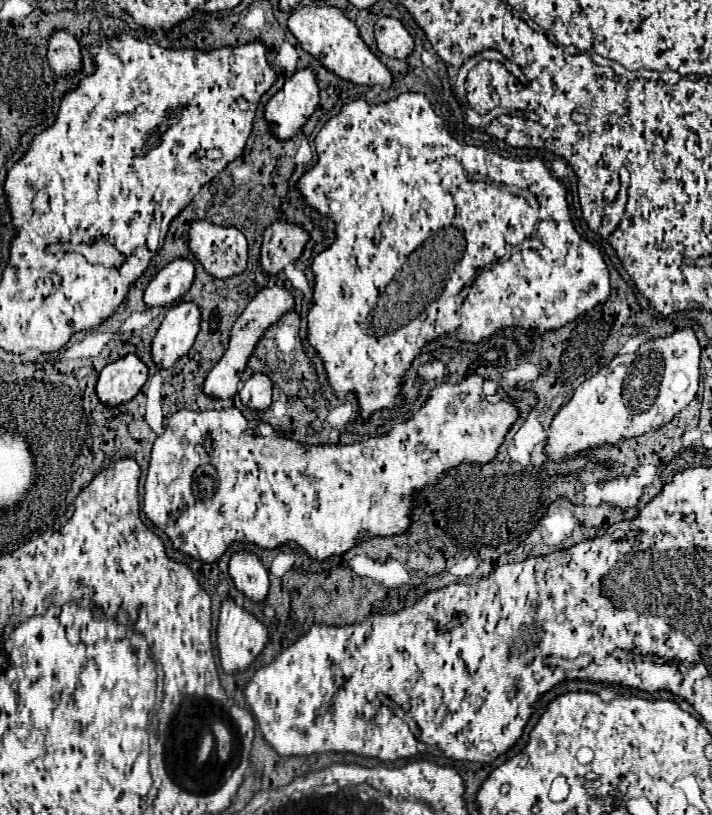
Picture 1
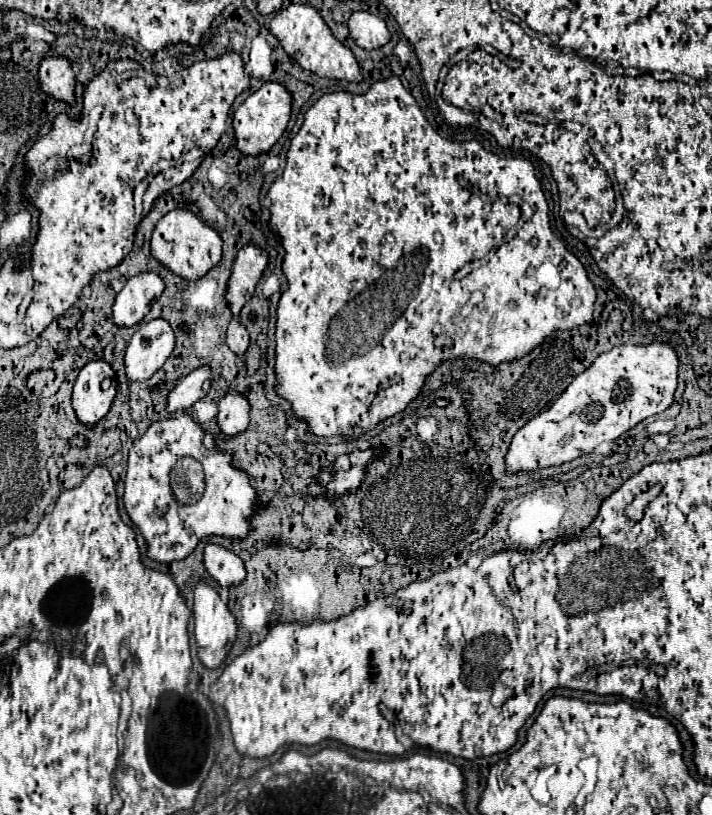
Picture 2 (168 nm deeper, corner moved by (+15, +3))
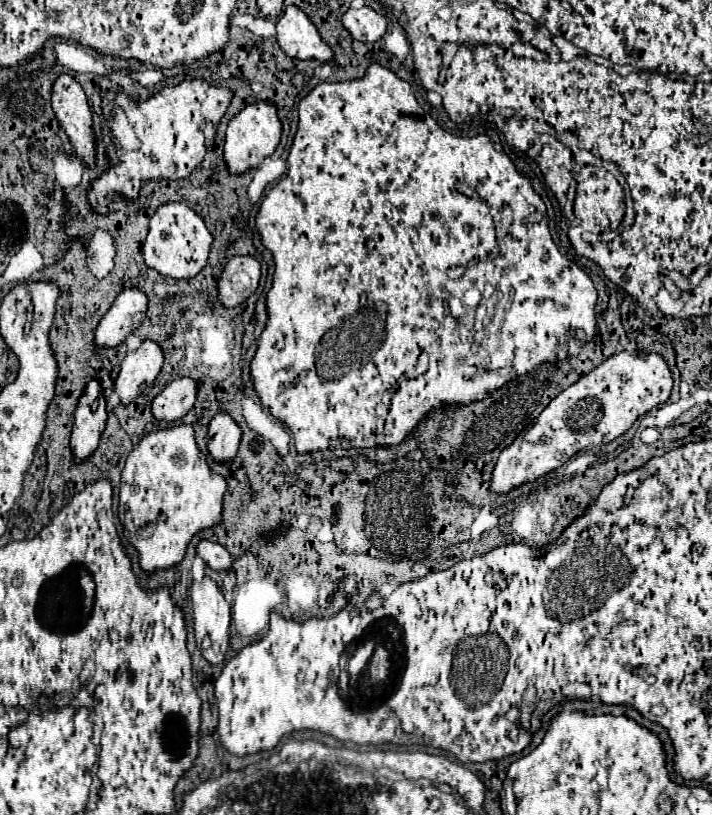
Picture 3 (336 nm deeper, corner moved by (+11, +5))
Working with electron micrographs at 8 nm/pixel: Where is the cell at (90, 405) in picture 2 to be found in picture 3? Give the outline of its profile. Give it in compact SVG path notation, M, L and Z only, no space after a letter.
M93 379L85 387L85 393L75 411L75 423L71 433L71 451L75 463L85 461L97 449L99 437L105 429L105 421L107 421L105 399L99 397L101 397L101 387Z

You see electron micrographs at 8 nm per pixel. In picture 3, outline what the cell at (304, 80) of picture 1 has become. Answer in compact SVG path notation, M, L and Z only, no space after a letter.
M257 101L247 105L227 125L225 147L223 147L223 159L225 159L227 171L231 175L243 175L259 167L265 157L273 155L275 147L279 145L279 139L281 139L281 121L277 117L275 105L269 101Z

